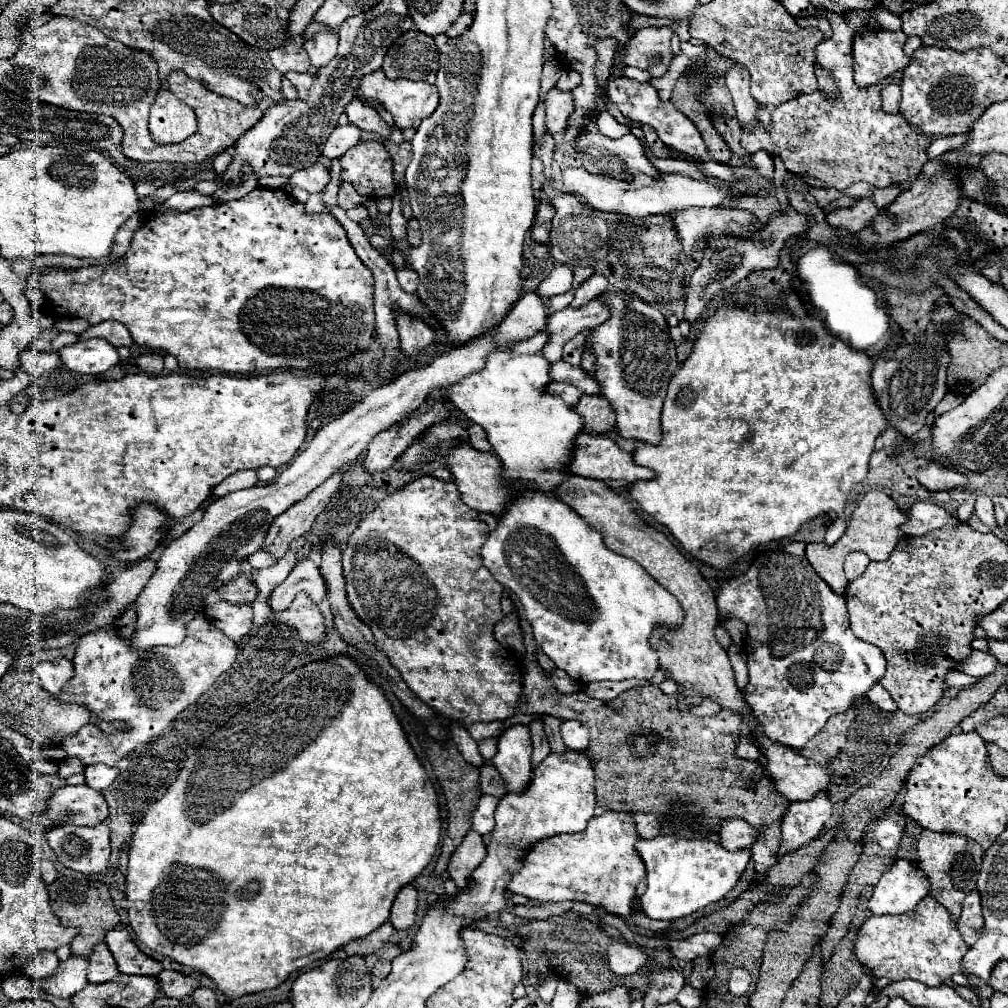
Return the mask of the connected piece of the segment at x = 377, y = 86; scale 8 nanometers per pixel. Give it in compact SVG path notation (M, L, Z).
M375 71L365 75L365 79L361 79L359 85L359 97L361 99L377 99L379 103L383 103L383 107L393 115L395 125L399 129L407 129L407 127L419 127L423 119L427 119L435 107L439 105L439 91L435 91L435 85L429 85L427 81L407 81L407 79L387 79L383 71Z

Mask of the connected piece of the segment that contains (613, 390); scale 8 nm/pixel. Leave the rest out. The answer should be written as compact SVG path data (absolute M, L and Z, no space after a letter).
M605 293L601 299L611 307L611 319L593 329L587 341L597 357L595 379L603 385L603 395L611 401L617 413L617 429L621 437L659 445L661 407L669 381L679 369L667 321L655 307L643 303L637 295L623 299L621 295Z

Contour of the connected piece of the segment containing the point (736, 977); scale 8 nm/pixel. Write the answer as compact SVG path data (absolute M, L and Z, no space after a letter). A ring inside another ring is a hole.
M737 967L737 969L733 969L733 973L728 980L729 992L733 995L743 995L749 989L749 983L751 983L749 971Z

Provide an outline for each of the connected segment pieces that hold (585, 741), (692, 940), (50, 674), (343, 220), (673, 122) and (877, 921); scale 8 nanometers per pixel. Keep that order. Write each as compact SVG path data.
M563 721L561 735L569 749L587 749L589 747L589 729L581 721Z
M699 933L699 935L691 935L687 939L671 939L669 949L675 955L675 959L683 959L683 961L691 963L695 957L713 955L715 949L721 945L721 941L723 941L721 935Z
M61 657L61 661L43 661L35 667L35 673L41 679L41 685L51 693L51 695L59 695L61 687L67 681L67 665L73 665L69 659Z
M333 207L331 209L331 215L343 225L343 229L347 231L347 237L349 237L349 241L351 241L351 245L353 245L353 249L355 249L355 253L357 253L357 257L373 271L373 277L375 277L375 325L377 325L377 333L379 333L379 341L381 341L381 345L383 345L383 349L385 349L385 359L383 359L383 363L381 363L381 369L379 369L379 375L381 377L391 377L391 371L395 369L395 355L397 355L397 351L395 349L399 349L399 335L397 335L397 325L395 325L395 313L393 313L393 309L395 307L403 307L407 313L411 313L411 315L421 315L421 317L427 317L431 323L433 323L433 327L437 329L437 333L441 333L441 329L439 329L439 325L437 325L437 321L431 317L431 313L429 313L429 309L427 309L427 305L417 297L417 295L413 295L413 293L405 293L403 289L401 289L401 285L399 285L399 281L397 281L397 277L395 277L395 269L387 263L387 259L377 251L377 249L373 249L371 247L371 243L369 243L369 239L365 237L365 233L363 233L363 229L359 227L359 223L355 223L355 221L351 221L351 219L347 219L347 215L345 215L345 211L341 209L341 207Z
M613 77L609 79L609 85L607 85L607 99L611 103L617 105L617 109L631 121L637 121L641 125L651 125L655 127L659 139L669 145L669 147L675 147L691 157L707 157L707 149L703 145L703 139L697 131L697 127L681 113L681 111L675 111L675 105L671 101L661 101L657 91L649 85L649 83L639 83L639 81L633 81L633 79L625 79L625 77Z
M923 897L919 905L905 915L873 915L861 925L853 943L857 961L867 967L873 977L887 977L891 981L913 979L927 987L939 987L953 973L959 973L967 949L959 937L957 923L933 897Z

